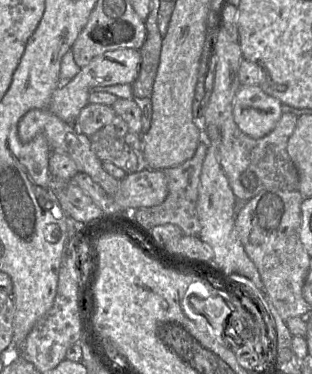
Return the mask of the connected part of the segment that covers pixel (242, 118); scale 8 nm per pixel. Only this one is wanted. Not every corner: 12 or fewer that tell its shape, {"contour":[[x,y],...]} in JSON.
{"contour":[[241,85],[233,113],[259,139],[273,130],[282,103],[260,85]]}

